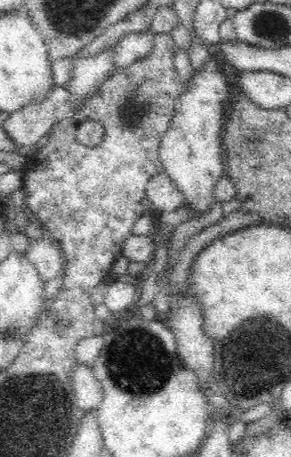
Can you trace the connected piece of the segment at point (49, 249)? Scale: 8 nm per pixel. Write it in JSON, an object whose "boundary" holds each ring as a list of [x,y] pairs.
{"boundary":[[[44,236],[33,240],[27,238],[24,254],[35,265],[43,286],[56,277],[63,276],[64,258],[59,245]]]}

